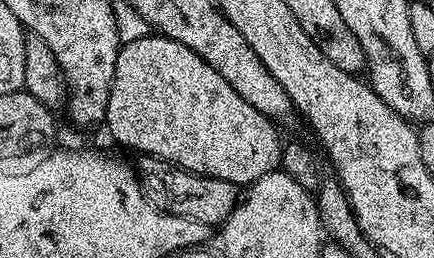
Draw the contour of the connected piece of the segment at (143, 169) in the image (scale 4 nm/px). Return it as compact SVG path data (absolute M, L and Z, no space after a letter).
M138 154L136 160L136 173L142 195L150 205L163 210L165 214L196 220L205 226L218 228L240 201L239 187L233 186L228 180L216 180L203 174L193 174L190 170L182 170L154 154Z

